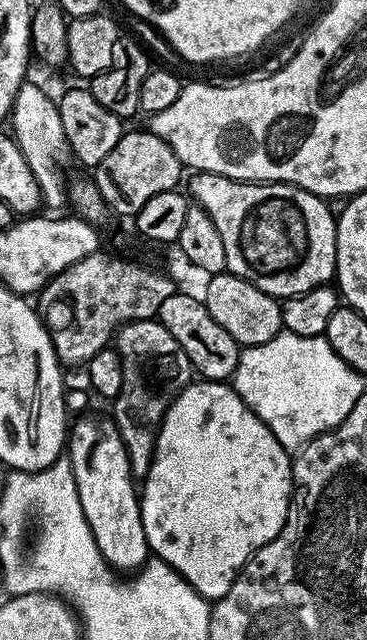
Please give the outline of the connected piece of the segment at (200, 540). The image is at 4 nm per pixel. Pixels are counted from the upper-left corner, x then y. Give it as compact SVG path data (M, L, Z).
M192 380L177 397L171 401L167 414L157 436L155 455L146 478L141 482L141 520L145 524L145 536L150 553L162 562L168 562L177 573L183 577L195 591L208 600L225 596L235 582L235 577L242 570L250 558L265 544L269 544L281 532L287 519L287 509L291 503L293 493L293 458L288 450L279 443L277 436L266 424L258 418L253 410L241 400L234 385L227 382L209 382L206 380Z

